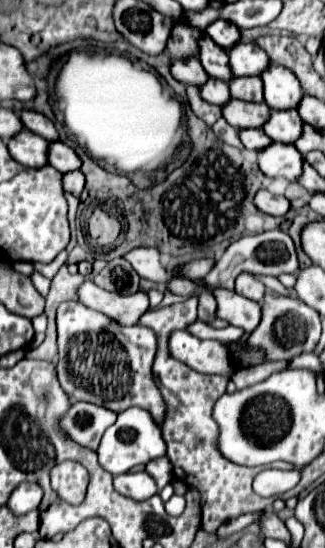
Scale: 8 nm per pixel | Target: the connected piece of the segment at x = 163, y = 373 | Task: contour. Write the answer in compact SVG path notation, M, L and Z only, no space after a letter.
M193 296L181 304L173 304L167 308L147 310L139 324L153 328L153 332L159 338L159 348L153 362L153 376L159 384L163 402L165 402L165 418L163 418L163 438L167 442L167 454L173 464L175 478L183 480L185 484L191 484L201 494L201 528L215 532L221 524L225 524L231 518L237 518L245 512L265 510L271 508L275 498L261 498L253 492L253 478L265 470L265 468L247 468L237 466L235 462L229 462L223 458L223 454L217 450L217 422L213 420L213 406L217 398L225 394L229 376L211 376L191 370L187 364L175 360L169 350L167 342L171 332L185 328L191 324L197 316L197 302L199 298Z

